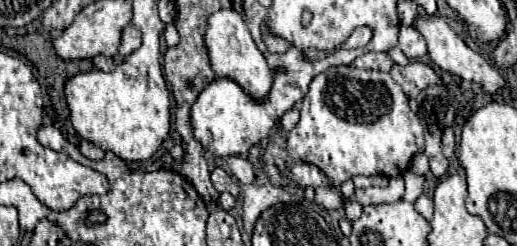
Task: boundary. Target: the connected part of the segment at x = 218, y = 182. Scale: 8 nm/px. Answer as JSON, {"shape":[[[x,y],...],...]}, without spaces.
{"shape":[[[217,167],[217,169],[213,169],[213,173],[211,173],[211,183],[213,183],[213,187],[219,191],[219,193],[223,193],[223,191],[229,191],[231,195],[239,195],[239,185],[221,169],[221,167]]]}

